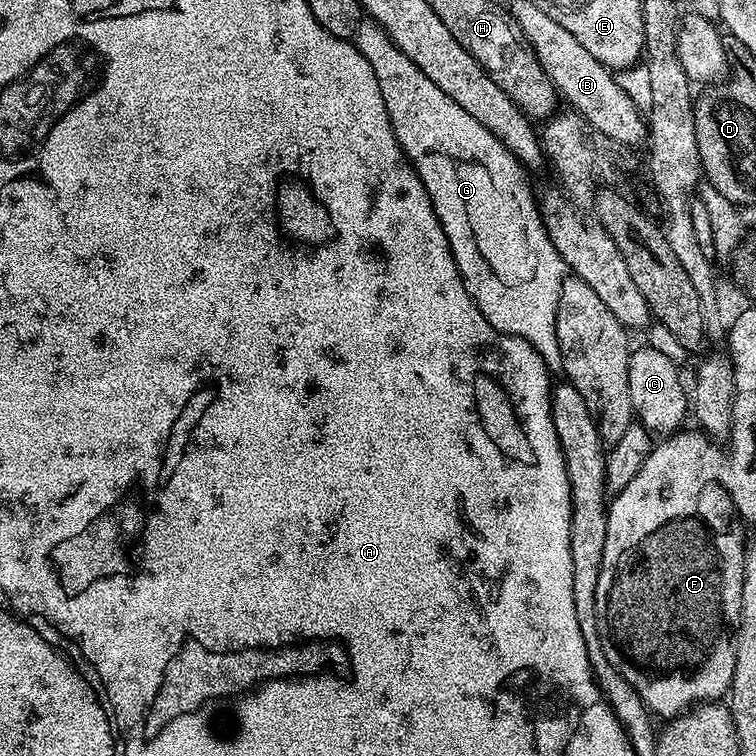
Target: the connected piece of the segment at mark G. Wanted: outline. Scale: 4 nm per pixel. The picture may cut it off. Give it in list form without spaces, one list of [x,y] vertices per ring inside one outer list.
[[[370,18],[361,19],[354,37],[354,47],[359,50],[362,58],[366,58],[368,71],[374,74],[377,93],[384,99],[384,115],[392,124],[396,140],[403,148],[405,156],[412,161],[413,168],[422,178],[422,182],[426,186],[426,194],[430,194],[434,214],[450,242],[450,250],[454,254],[454,262],[460,271],[460,277],[463,278],[478,310],[482,310],[486,322],[490,322],[490,326],[494,326],[494,330],[530,342],[534,346],[534,350],[538,350],[538,354],[550,370],[559,369],[561,363],[560,347],[556,337],[556,303],[562,294],[562,282],[566,279],[566,265],[564,259],[558,254],[558,250],[554,250],[554,242],[550,240],[548,229],[544,226],[542,208],[536,205],[536,196],[532,193],[527,178],[524,177],[526,172],[520,161],[509,152],[508,147],[500,139],[494,134],[490,134],[490,130],[486,130],[486,126],[482,126],[482,122],[478,122],[478,118],[470,118],[470,114],[466,114],[466,110],[462,110],[462,106],[458,106],[454,102],[454,98],[442,94],[442,90],[438,90],[438,86],[434,86],[434,82],[430,82],[430,78],[426,78],[426,74],[422,74],[422,70],[418,70],[418,66],[414,62],[410,62],[410,58],[406,58],[406,54],[402,54],[402,50],[398,50],[398,46],[392,44],[392,39],[386,34],[386,30],[382,30],[382,26],[378,26]]]

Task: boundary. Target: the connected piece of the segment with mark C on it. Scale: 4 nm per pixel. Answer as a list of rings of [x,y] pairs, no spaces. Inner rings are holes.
[[[640,348],[633,351],[630,355],[630,366],[628,367],[630,374],[630,398],[632,399],[632,411],[635,419],[649,433],[657,434],[656,432],[664,432],[660,434],[672,434],[681,427],[680,424],[684,420],[684,415],[687,417],[690,412],[690,396],[686,391],[686,384],[680,381],[680,372],[676,369],[676,364],[664,352],[659,352],[656,348]]]

